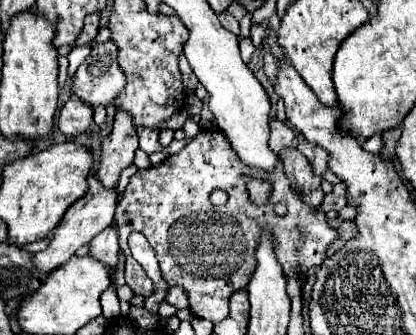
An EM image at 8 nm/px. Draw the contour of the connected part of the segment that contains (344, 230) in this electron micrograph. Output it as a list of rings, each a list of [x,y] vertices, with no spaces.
[[[344,221],[337,230],[340,238],[328,249],[329,257],[332,256],[336,250],[342,248],[348,240],[354,238],[358,232],[354,221]]]

